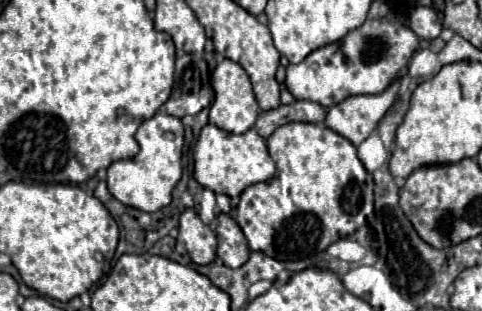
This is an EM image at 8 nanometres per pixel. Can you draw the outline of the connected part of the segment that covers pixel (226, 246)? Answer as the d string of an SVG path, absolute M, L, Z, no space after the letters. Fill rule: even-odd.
M218 214L212 224L212 232L218 236L218 258L222 264L238 268L250 258L248 242L232 216Z

